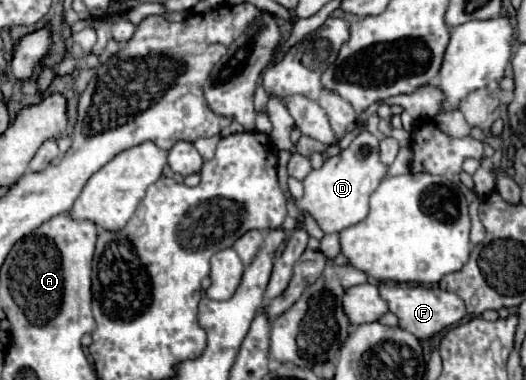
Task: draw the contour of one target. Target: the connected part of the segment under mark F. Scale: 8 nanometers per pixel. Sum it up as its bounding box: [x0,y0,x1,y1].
[379,285,465,339]

